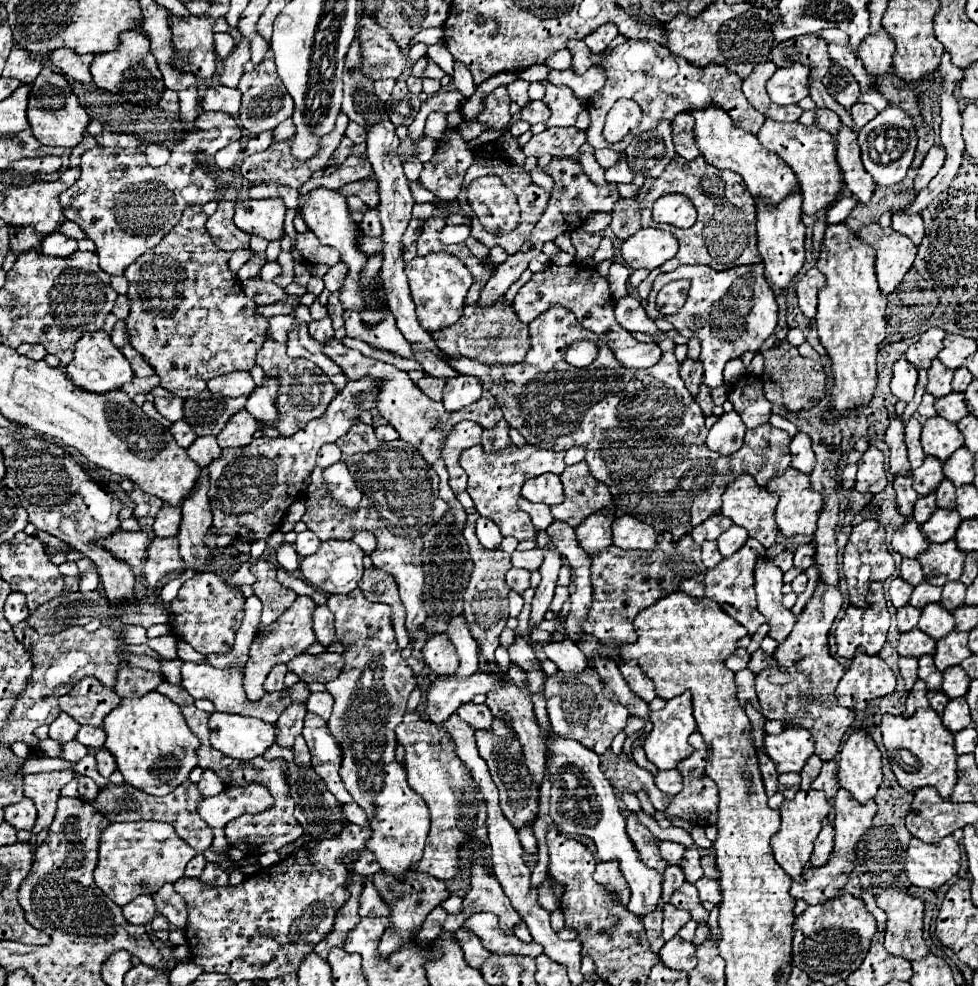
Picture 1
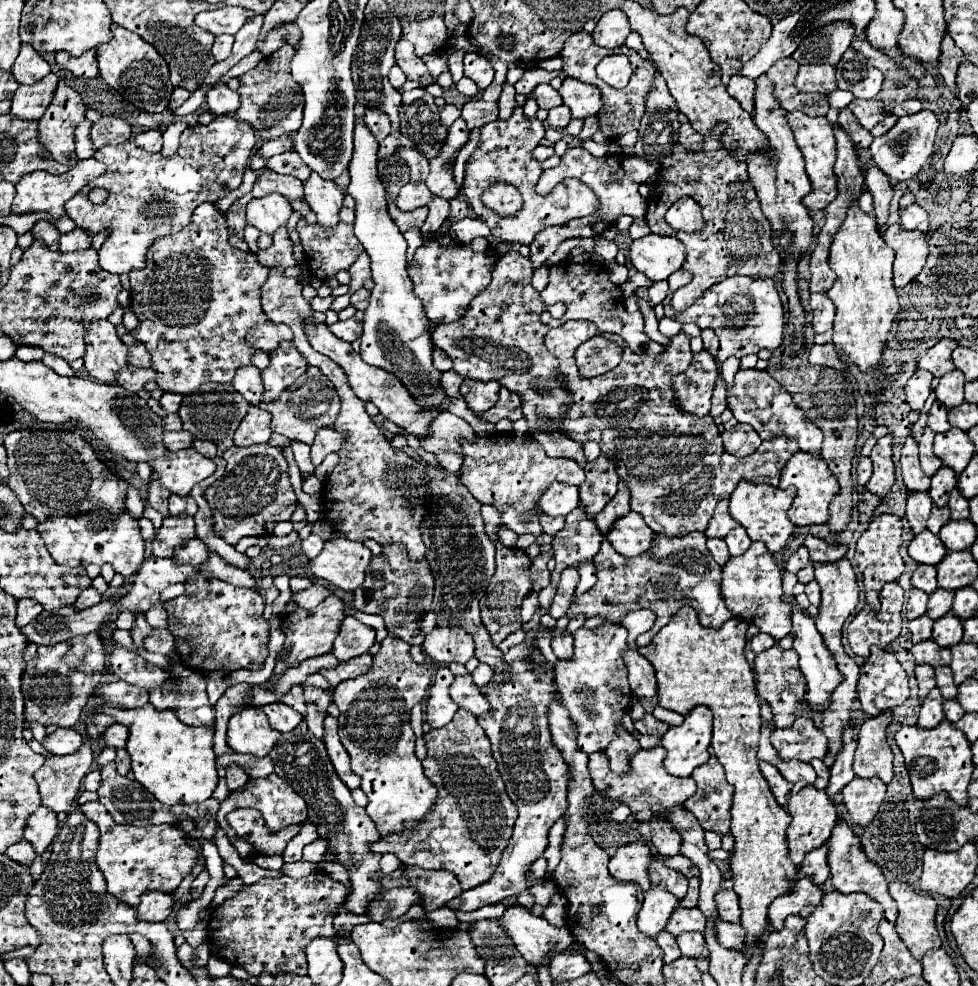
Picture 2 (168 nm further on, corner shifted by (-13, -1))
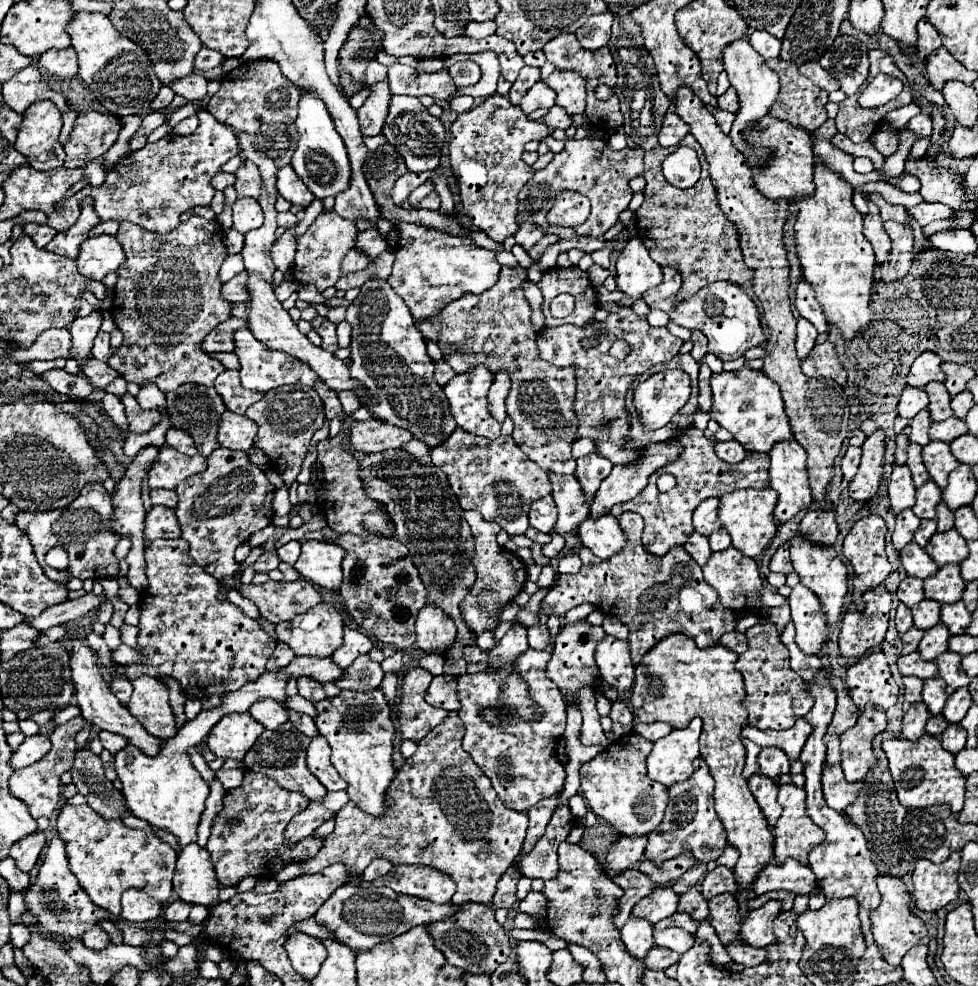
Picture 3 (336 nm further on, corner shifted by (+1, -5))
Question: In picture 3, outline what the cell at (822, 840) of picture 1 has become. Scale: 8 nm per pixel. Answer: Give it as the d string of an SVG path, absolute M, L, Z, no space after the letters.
M786 859L784 865L768 865L760 871L754 893L764 895L768 891L790 891L790 893L810 893L816 887L816 875L808 865L796 859Z

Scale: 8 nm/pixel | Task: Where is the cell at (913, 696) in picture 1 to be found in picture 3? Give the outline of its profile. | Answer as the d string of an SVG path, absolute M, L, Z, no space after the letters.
M914 703L904 719L902 719L902 737L904 739L910 739L910 741L916 741L924 735L924 727L926 727L926 721L930 717L930 711L926 707L926 703Z

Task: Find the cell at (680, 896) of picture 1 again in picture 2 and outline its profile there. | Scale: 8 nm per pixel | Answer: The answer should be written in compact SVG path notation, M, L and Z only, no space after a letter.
M716 919L716 937L722 947L740 949L744 947L744 929L734 923L726 923L724 919Z

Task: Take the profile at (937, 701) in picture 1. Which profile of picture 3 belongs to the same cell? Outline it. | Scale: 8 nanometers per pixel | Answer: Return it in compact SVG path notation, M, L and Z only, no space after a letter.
M934 715L928 719L928 725L926 725L926 731L932 733L932 735L940 735L944 729L948 727L948 721L944 719L944 715Z

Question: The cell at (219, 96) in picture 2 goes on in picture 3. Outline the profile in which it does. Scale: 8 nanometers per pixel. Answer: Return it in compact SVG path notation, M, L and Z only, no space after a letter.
M190 73L188 77L180 79L178 83L174 83L174 93L182 95L188 103L200 103L206 97L206 87L208 81L196 73Z

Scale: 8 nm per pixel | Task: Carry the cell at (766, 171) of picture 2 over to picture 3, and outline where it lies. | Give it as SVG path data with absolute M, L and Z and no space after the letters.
M742 37L742 39L738 39L738 41L734 41L726 47L724 69L728 73L730 85L736 89L736 93L740 97L740 111L736 113L736 119L734 119L734 125L732 125L732 131L730 131L730 139L732 139L734 147L746 157L746 161L752 167L766 167L774 157L774 149L750 145L748 139L746 139L746 129L754 127L758 119L762 119L764 115L770 113L770 107L776 101L776 95L778 95L778 89L780 89L778 75L770 67L764 65L764 59L752 49L752 45L748 43L748 37Z

